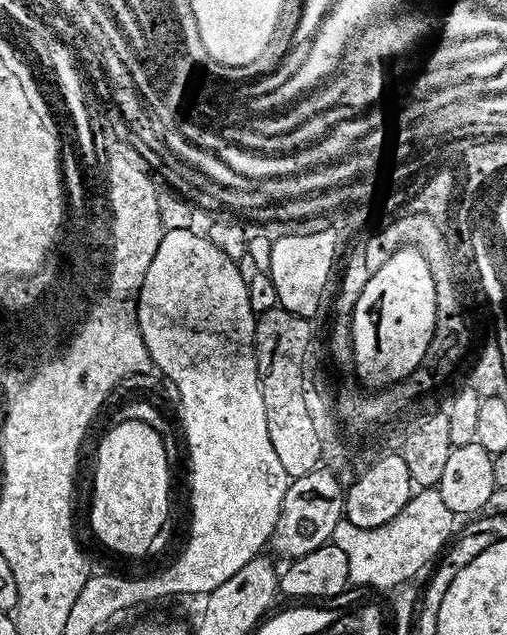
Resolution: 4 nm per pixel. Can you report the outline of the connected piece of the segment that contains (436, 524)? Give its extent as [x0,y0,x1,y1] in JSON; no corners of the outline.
[333,488,456,588]

